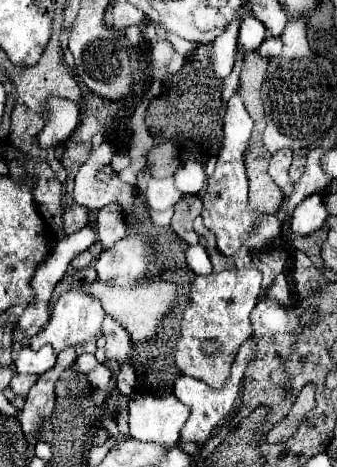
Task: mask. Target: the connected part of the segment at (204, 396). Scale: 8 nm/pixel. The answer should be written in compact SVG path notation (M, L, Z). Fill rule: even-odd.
M248 339L242 343L240 347L240 355L236 357L236 363L232 365L232 375L228 379L228 383L224 385L224 389L220 391L212 391L208 385L204 385L200 379L194 379L194 377L186 377L186 375L180 375L176 381L174 381L174 395L190 407L190 419L188 423L182 427L182 433L180 433L180 441L192 441L192 443L206 443L212 435L212 431L216 427L222 427L226 423L226 419L230 417L230 413L234 411L234 403L236 403L236 397L240 393L240 381L246 373L246 367L250 361L254 361L256 357L256 341L254 339Z

